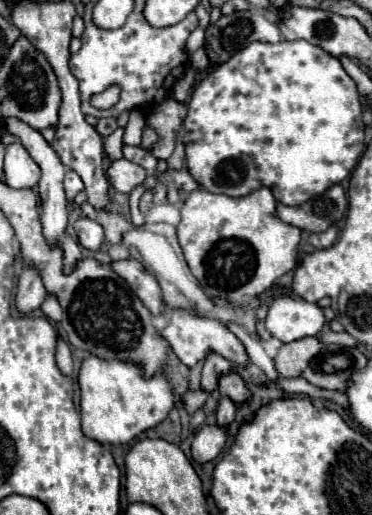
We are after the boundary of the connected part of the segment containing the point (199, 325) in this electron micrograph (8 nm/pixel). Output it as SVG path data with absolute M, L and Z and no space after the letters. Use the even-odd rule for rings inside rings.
M176 309L176 311L172 311L170 323L160 331L160 335L170 343L172 351L188 367L194 367L198 361L202 361L206 351L220 353L222 357L226 357L230 363L236 363L238 367L248 367L250 365L250 357L248 357L246 347L242 345L242 341L224 323L220 323L216 319L196 317L196 315L190 315L188 311Z

